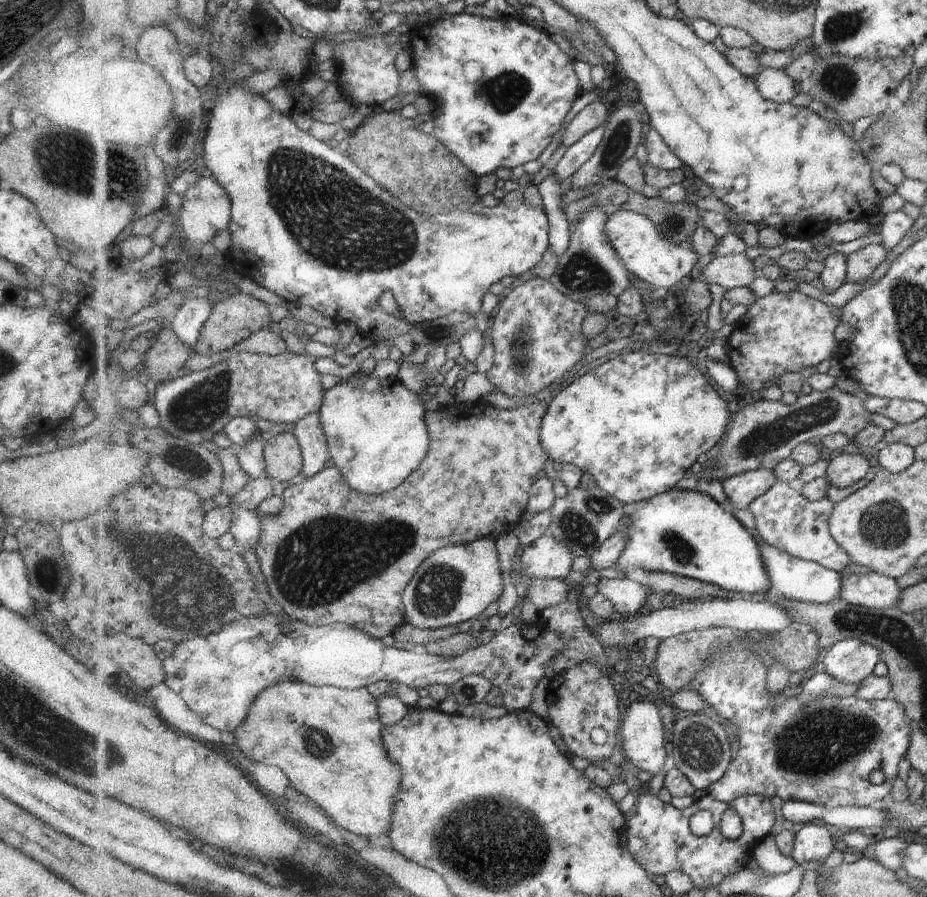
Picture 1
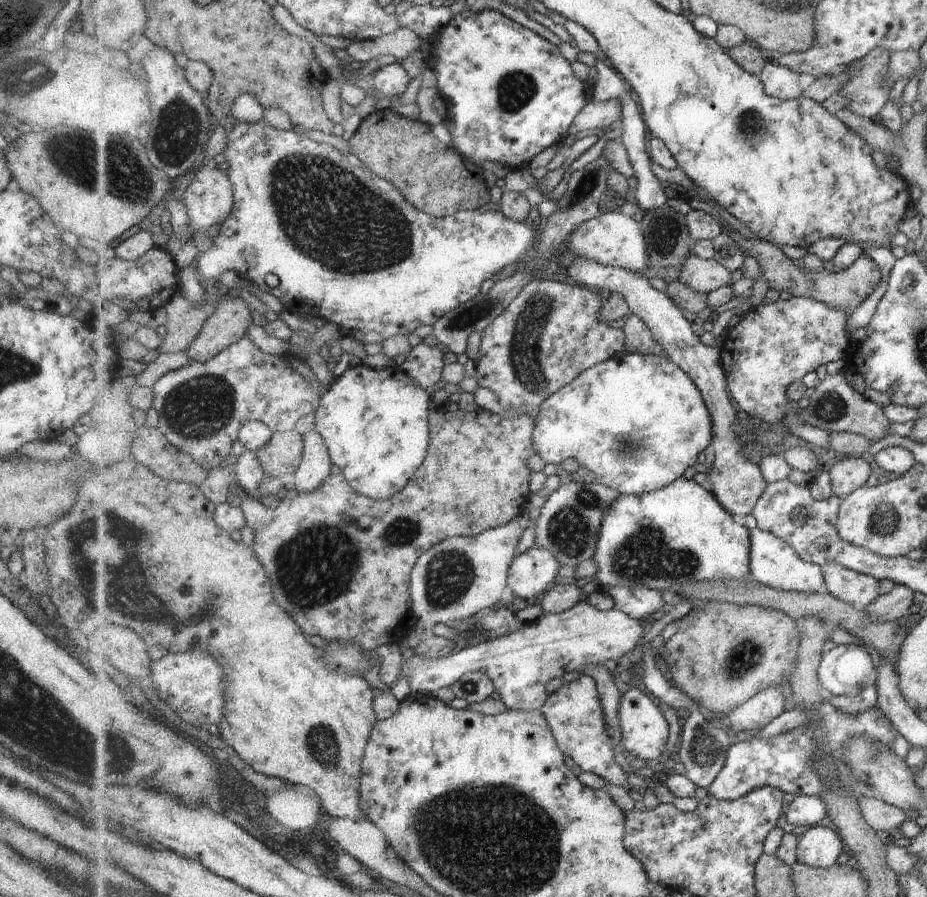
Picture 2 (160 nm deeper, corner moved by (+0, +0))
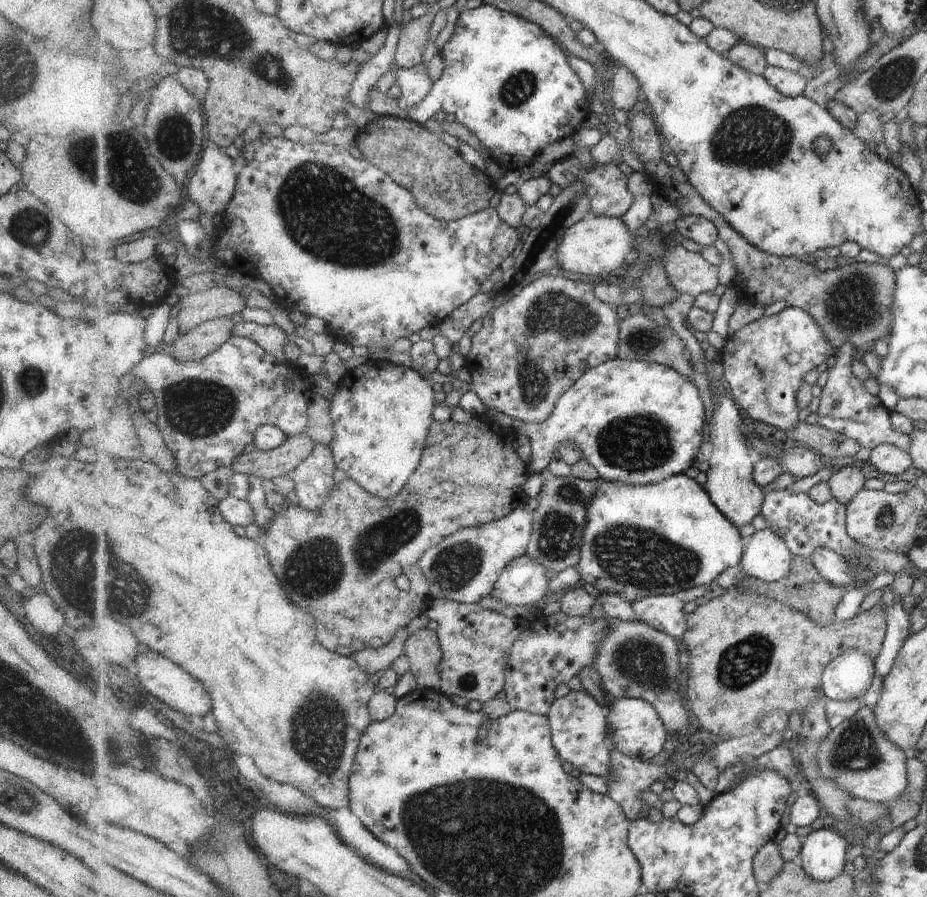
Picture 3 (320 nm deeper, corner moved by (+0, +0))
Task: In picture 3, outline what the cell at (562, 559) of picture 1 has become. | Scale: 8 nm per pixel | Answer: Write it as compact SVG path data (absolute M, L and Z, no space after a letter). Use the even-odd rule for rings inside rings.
M519 557L510 563L495 583L493 597L499 605L534 606L549 591L550 578L541 562L531 557Z

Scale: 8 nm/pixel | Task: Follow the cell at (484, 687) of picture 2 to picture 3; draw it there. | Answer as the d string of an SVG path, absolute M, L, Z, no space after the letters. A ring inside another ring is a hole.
M447 599L431 600L425 614L438 623L436 633L443 649L441 690L449 697L455 694L481 704L499 696L506 686L506 669L514 644L531 622L509 618L483 608L479 603L463 604Z

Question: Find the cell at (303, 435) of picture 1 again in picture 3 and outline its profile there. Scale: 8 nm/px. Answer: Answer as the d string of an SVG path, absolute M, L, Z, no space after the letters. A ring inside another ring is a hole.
M317 444L311 456L288 474L295 481L299 506L315 512L326 503L336 485L333 480L336 468L338 466L329 445Z

